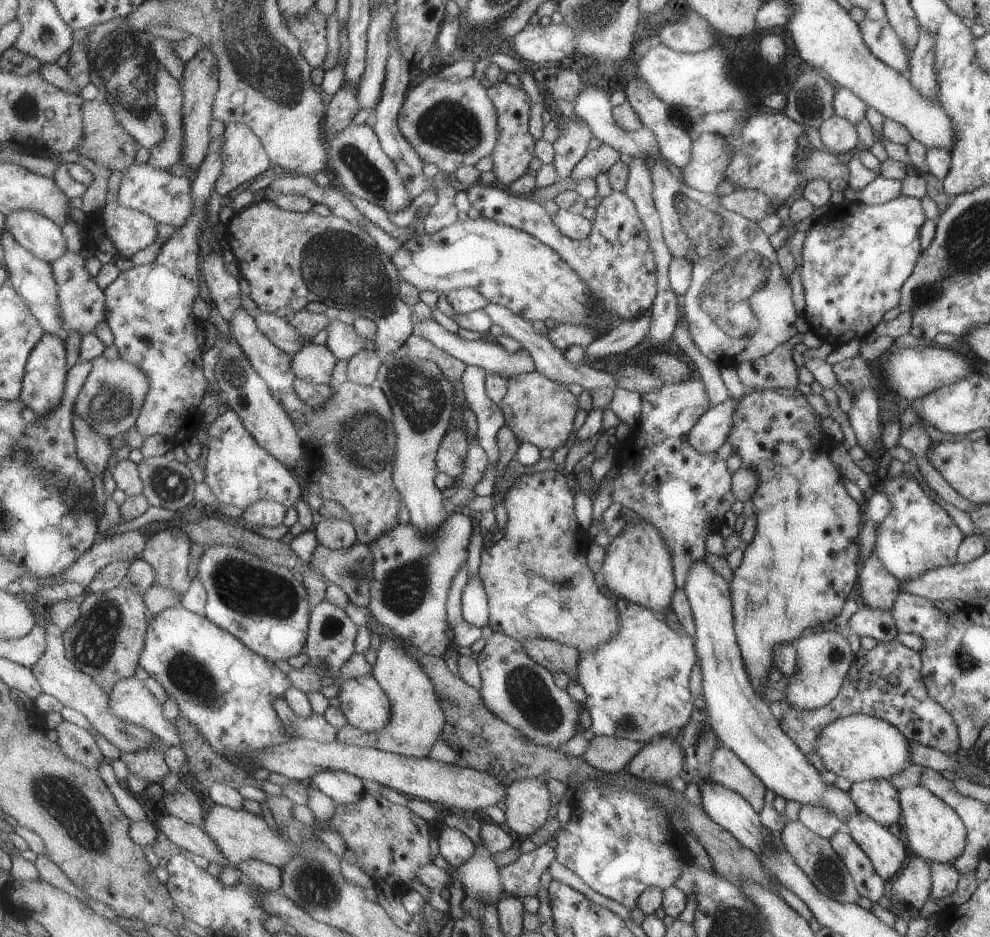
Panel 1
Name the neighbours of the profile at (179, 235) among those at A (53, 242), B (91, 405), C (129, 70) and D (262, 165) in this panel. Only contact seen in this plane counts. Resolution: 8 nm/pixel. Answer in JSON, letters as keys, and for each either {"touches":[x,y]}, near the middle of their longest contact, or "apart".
{"A":"apart","B":{"touches":[148,389]},"C":"apart","D":{"touches":[223,162]}}

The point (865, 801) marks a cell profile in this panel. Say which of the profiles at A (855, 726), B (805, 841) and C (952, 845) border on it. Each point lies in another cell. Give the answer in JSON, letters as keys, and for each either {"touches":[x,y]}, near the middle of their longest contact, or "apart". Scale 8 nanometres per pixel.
{"A":{"touches":[870,778]},"B":"apart","C":{"touches":[899,802]}}

